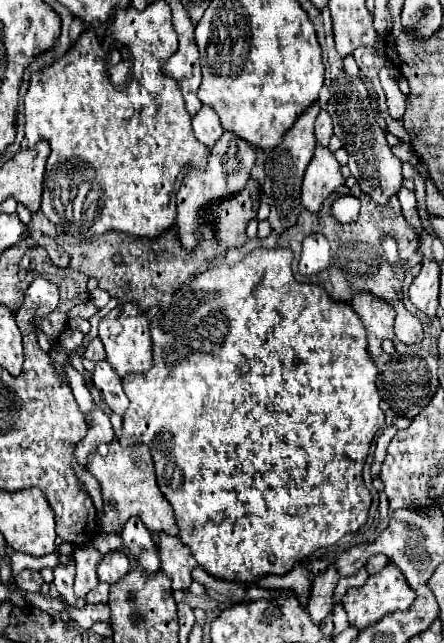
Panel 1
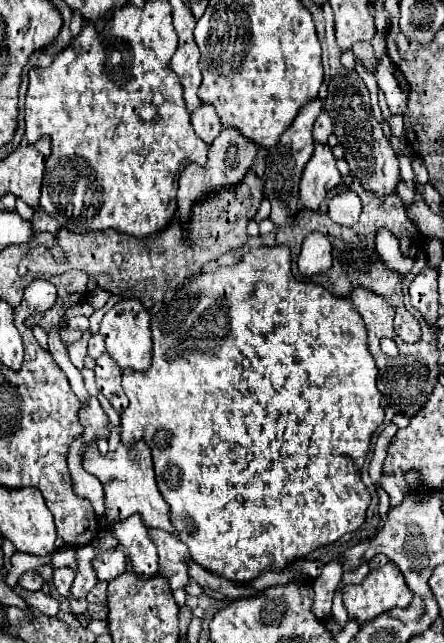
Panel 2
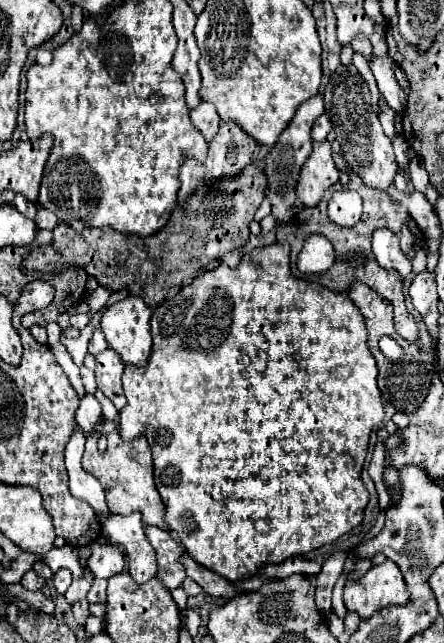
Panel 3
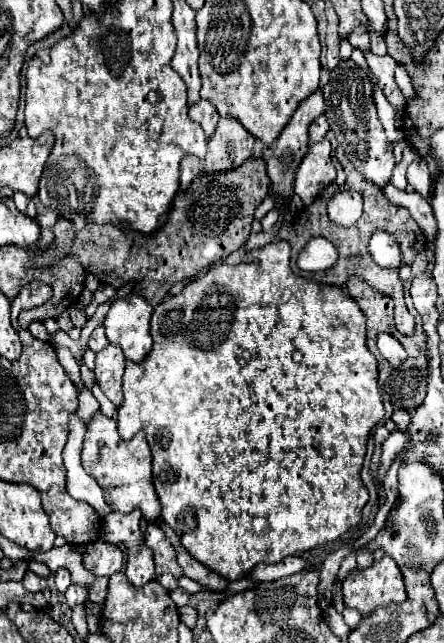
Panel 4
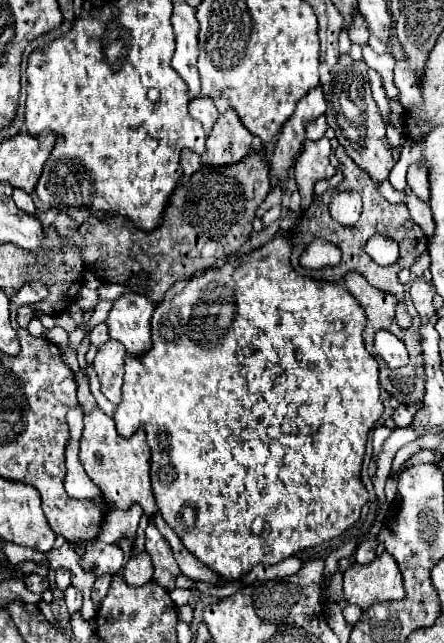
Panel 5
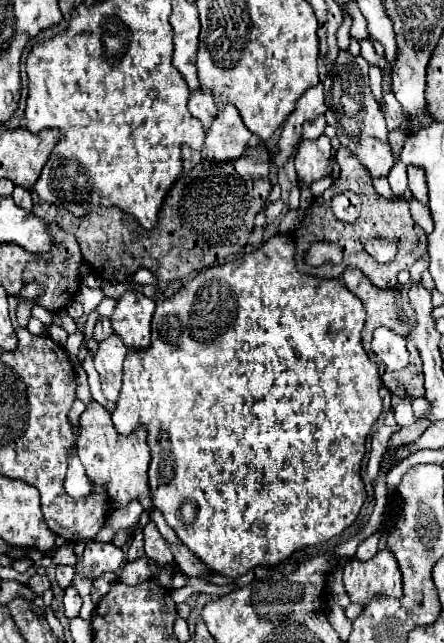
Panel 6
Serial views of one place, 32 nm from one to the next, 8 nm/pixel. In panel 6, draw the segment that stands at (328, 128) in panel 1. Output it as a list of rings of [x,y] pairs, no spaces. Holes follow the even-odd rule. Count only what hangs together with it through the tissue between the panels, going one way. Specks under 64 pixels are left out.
[[[318,116],[316,120],[304,124],[304,138],[310,138],[310,140],[320,138],[324,134],[324,128],[326,128],[326,120],[324,116]]]

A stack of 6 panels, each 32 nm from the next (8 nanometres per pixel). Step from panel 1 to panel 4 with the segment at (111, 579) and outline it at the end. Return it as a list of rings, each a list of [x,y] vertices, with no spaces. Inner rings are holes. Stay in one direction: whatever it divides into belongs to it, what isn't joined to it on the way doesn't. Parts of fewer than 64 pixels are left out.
[[[94,542],[86,546],[84,568],[94,576],[112,576],[124,566],[124,552],[108,542]]]

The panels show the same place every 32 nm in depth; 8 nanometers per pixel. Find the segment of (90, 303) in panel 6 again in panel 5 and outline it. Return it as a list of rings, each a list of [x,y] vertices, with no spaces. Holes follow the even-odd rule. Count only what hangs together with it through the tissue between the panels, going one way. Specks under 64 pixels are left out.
[[[82,288],[80,290],[80,294],[78,294],[78,304],[80,304],[80,308],[84,310],[84,312],[88,312],[92,306],[96,306],[96,302],[98,302],[98,296],[96,296],[96,292],[92,292],[90,288]]]

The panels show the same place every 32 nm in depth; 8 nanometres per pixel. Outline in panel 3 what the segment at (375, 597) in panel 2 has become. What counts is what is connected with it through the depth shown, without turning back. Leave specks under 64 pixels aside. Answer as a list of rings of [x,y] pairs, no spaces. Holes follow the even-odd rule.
[[[392,560],[372,566],[358,582],[348,580],[344,586],[344,604],[356,612],[360,620],[368,620],[374,612],[388,606],[402,606],[410,600],[402,572]]]

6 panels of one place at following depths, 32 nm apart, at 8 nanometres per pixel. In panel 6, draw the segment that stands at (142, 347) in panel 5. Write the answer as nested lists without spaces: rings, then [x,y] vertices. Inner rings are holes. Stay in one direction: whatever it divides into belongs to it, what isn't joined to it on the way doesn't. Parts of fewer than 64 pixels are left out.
[[[126,292],[110,316],[112,332],[118,334],[128,350],[150,348],[150,320],[156,302],[142,292]]]

